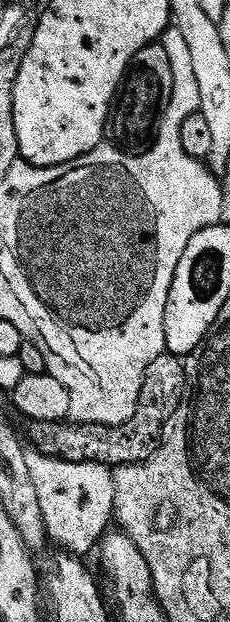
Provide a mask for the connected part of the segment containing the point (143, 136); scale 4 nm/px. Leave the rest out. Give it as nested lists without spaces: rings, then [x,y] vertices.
[[[152,43],[145,48],[139,54],[131,60],[131,68],[127,70],[126,78],[121,86],[121,96],[117,101],[117,108],[113,113],[113,133],[115,129],[115,133],[119,138],[117,138],[118,144],[120,146],[126,147],[131,151],[143,151],[148,148],[158,138],[159,136],[159,128],[161,127],[161,123],[165,119],[165,115],[167,114],[167,108],[171,106],[171,100],[173,99],[173,87],[175,86],[175,76],[173,75],[173,63],[169,59],[169,48],[166,44],[163,43]]]

